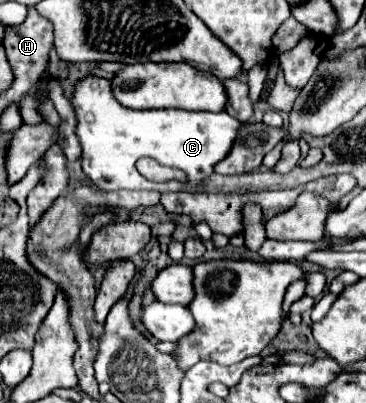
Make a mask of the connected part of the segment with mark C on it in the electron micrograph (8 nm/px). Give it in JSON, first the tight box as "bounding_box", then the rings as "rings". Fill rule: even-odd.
{"bounding_box":[69,76,239,192],"rings":[[[99,76],[79,78],[75,82],[69,102],[71,102],[71,106],[75,110],[75,118],[77,118],[75,134],[83,148],[83,172],[99,190],[107,190],[107,192],[121,190],[121,188],[125,188],[125,190],[157,190],[157,192],[201,192],[201,188],[213,174],[215,164],[219,160],[223,160],[227,156],[227,152],[231,150],[231,144],[233,144],[233,140],[237,136],[237,128],[239,128],[239,122],[235,118],[227,116],[227,112],[213,114],[213,112],[189,112],[189,110],[175,110],[175,108],[139,112],[139,110],[123,108],[111,96],[109,80],[99,78]],[[143,156],[151,156],[161,166],[171,166],[171,168],[183,170],[187,174],[187,182],[157,184],[157,182],[147,180],[135,168],[135,162]]]}

